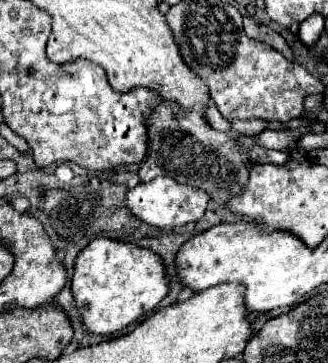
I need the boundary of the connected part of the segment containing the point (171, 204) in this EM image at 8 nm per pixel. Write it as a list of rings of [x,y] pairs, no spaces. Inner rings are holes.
[[[155,177],[153,181],[139,183],[135,189],[127,191],[129,211],[135,217],[139,217],[141,221],[145,221],[157,229],[163,229],[163,231],[171,231],[171,229],[191,223],[191,221],[199,221],[207,209],[207,203],[209,203],[207,193],[181,185],[171,177]]]

